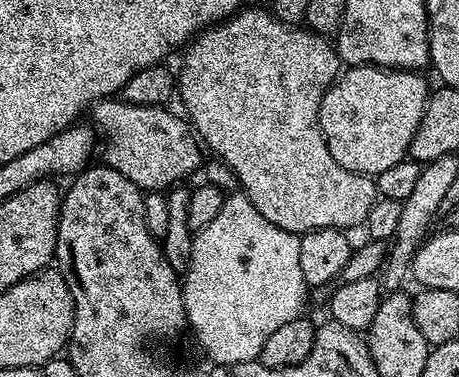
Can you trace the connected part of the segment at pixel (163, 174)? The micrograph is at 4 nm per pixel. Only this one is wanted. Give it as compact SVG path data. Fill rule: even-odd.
M122 99L97 101L89 110L90 124L102 140L107 140L105 164L113 171L121 171L129 183L144 191L166 191L186 182L186 177L193 176L203 161L205 149L200 138L182 116L169 110L128 105Z

